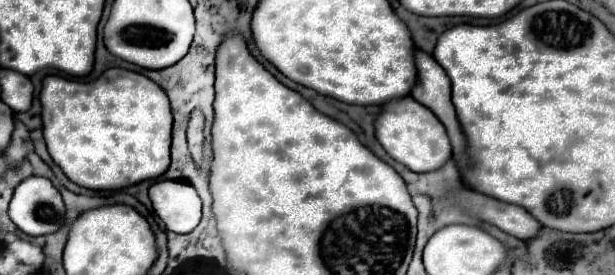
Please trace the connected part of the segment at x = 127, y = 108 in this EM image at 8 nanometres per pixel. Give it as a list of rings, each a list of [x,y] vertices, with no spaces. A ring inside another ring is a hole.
[[[114,67],[90,83],[48,75],[42,81],[40,103],[48,153],[80,187],[124,189],[160,177],[170,165],[170,103],[164,89],[140,73]]]

